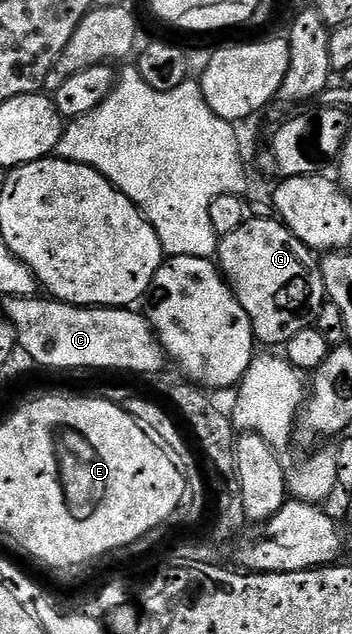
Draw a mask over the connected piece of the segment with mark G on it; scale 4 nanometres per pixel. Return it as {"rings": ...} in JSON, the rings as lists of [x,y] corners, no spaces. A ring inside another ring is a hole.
{"rings":[[[279,219],[245,220],[234,234],[219,241],[218,267],[242,310],[252,320],[252,334],[261,345],[287,345],[298,330],[313,327],[326,297],[317,253],[303,244]]]}

